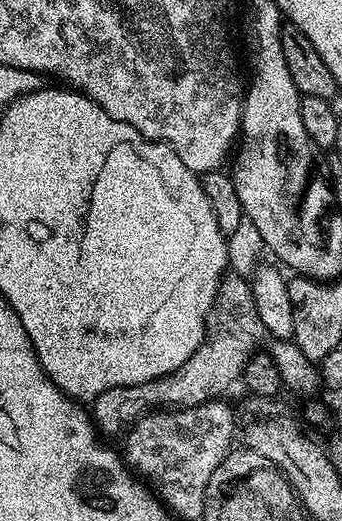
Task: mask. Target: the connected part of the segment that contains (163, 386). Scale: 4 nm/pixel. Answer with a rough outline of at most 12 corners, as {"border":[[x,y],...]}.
{"border":[[221,279],[205,342],[156,381],[93,398],[102,434],[220,398],[267,332],[252,284]]}

